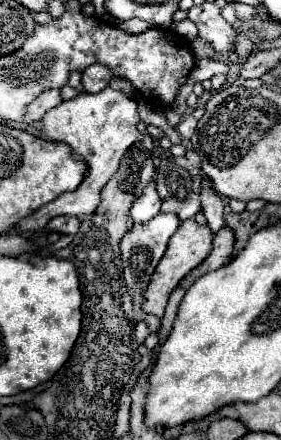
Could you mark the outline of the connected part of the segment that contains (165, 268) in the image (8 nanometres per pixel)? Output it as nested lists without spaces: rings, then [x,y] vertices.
[[[184,220],[180,224],[180,228],[172,234],[172,238],[168,242],[166,254],[162,256],[160,264],[156,266],[156,270],[154,270],[154,274],[150,278],[150,286],[146,288],[146,294],[144,294],[144,300],[142,300],[142,310],[146,314],[154,314],[158,318],[164,316],[164,308],[166,308],[170,292],[178,286],[178,282],[190,270],[194,270],[210,254],[210,250],[212,250],[212,238],[214,238],[214,234],[212,234],[212,230],[206,224],[200,226],[200,224],[196,224],[196,220]]]

